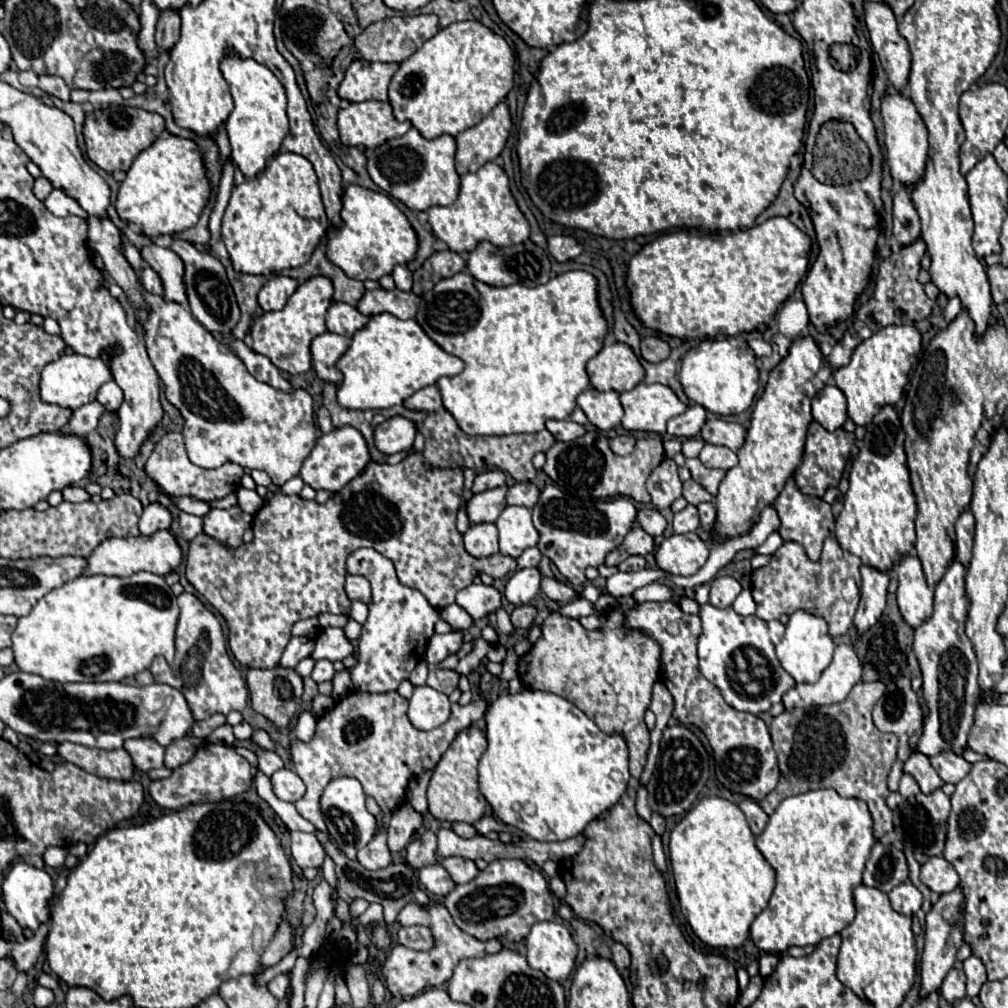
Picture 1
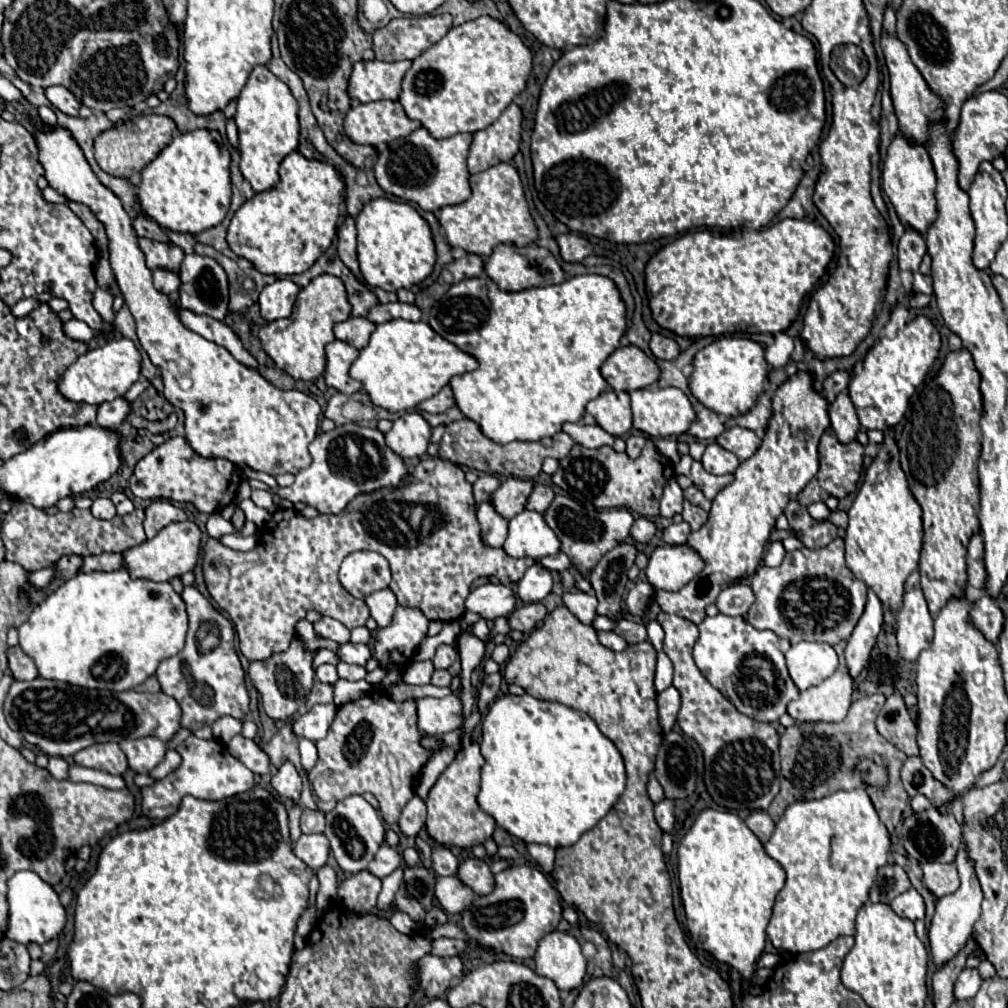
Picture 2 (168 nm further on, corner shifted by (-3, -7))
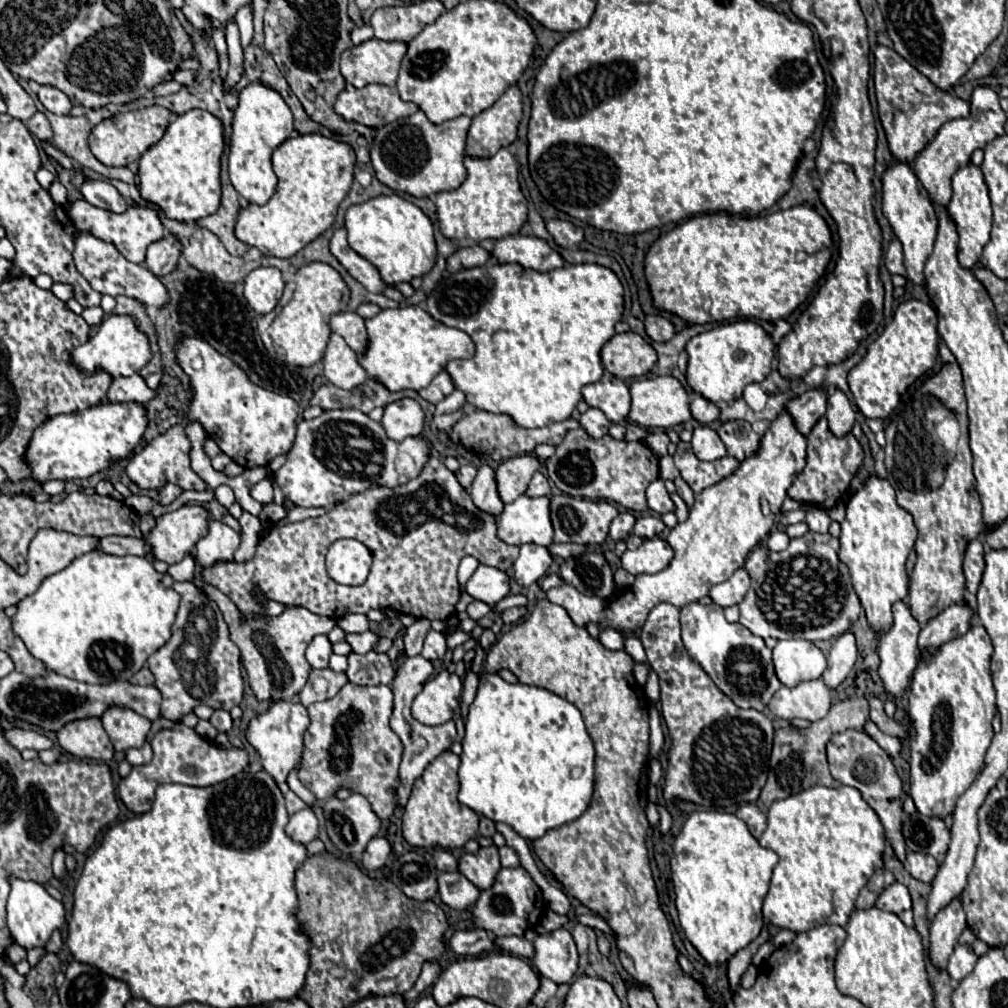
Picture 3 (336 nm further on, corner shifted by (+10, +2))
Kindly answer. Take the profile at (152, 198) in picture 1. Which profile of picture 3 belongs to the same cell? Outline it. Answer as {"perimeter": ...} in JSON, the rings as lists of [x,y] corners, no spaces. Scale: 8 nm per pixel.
{"perimeter":[[[191,109],[185,115],[177,115],[169,123],[163,139],[149,147],[139,159],[137,187],[141,197],[159,207],[165,217],[185,223],[215,213],[221,199],[219,167],[223,149],[223,127],[217,117],[201,109]]]}

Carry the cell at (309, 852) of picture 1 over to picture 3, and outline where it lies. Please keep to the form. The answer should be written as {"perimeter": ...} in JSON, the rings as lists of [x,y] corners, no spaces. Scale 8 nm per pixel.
{"perimeter":[[[309,807],[303,811],[297,811],[295,815],[291,815],[291,819],[285,827],[285,833],[295,843],[301,843],[301,845],[311,843],[319,835],[319,823],[317,823],[315,813]]]}

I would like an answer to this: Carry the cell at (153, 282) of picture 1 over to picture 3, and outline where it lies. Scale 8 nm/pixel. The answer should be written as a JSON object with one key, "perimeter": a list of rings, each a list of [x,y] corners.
{"perimeter":[[[167,235],[161,241],[155,241],[147,249],[145,267],[151,273],[155,273],[155,277],[165,277],[177,267],[179,255],[181,255],[181,243],[173,235]]]}

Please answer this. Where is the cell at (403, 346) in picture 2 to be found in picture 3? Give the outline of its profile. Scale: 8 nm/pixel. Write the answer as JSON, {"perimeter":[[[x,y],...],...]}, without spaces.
{"perimeter":[[[419,305],[383,309],[375,317],[367,319],[365,325],[369,337],[365,351],[359,355],[359,365],[389,391],[419,391],[427,387],[449,361],[471,359],[475,353],[475,345],[467,333],[435,321]]]}

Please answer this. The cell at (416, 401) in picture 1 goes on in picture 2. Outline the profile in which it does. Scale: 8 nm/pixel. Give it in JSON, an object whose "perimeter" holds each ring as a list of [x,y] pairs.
{"perimeter":[[[444,386],[434,398],[424,400],[418,408],[420,408],[420,410],[426,410],[426,412],[430,412],[430,414],[442,414],[442,412],[446,412],[448,408],[452,408],[454,404],[456,404],[456,400],[454,400],[452,388],[450,388],[450,386]]]}

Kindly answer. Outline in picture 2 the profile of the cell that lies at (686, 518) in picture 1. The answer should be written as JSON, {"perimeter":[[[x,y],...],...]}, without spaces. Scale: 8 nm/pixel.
{"perimeter":[[[686,522],[670,524],[662,530],[662,542],[664,544],[686,544],[686,538],[690,534],[690,526]]]}

